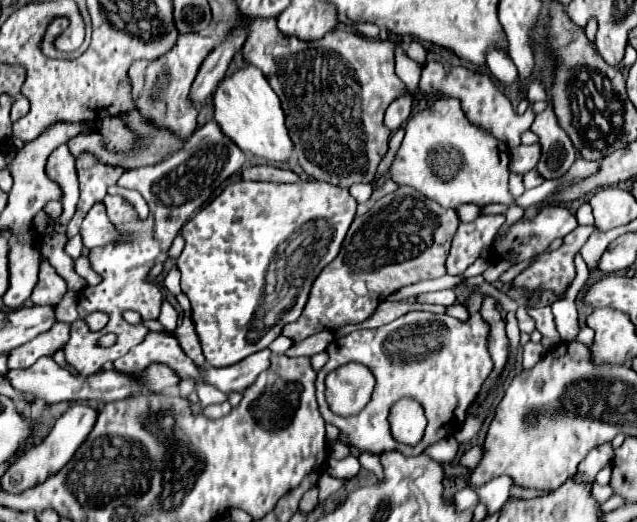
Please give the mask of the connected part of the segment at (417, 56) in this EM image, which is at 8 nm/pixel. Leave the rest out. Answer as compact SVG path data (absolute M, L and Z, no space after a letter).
M412 41L412 43L408 43L408 49L406 49L406 55L410 57L410 59L414 59L416 63L424 63L426 61L426 55L428 55L428 51L418 43L418 41Z

